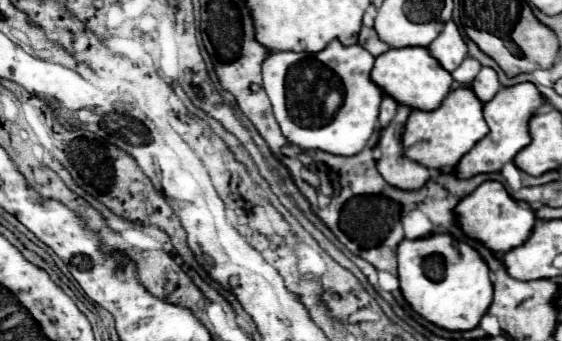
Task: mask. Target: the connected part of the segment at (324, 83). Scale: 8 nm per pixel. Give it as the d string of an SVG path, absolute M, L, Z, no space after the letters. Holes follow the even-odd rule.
M332 40L324 50L316 54L298 54L298 52L270 52L262 64L262 86L272 102L276 122L284 138L308 150L322 150L336 156L354 156L358 154L370 134L378 126L378 108L382 102L380 88L370 80L370 70L374 66L374 56L354 46L342 46L338 40ZM338 92L342 102L338 110L324 112L326 94Z

